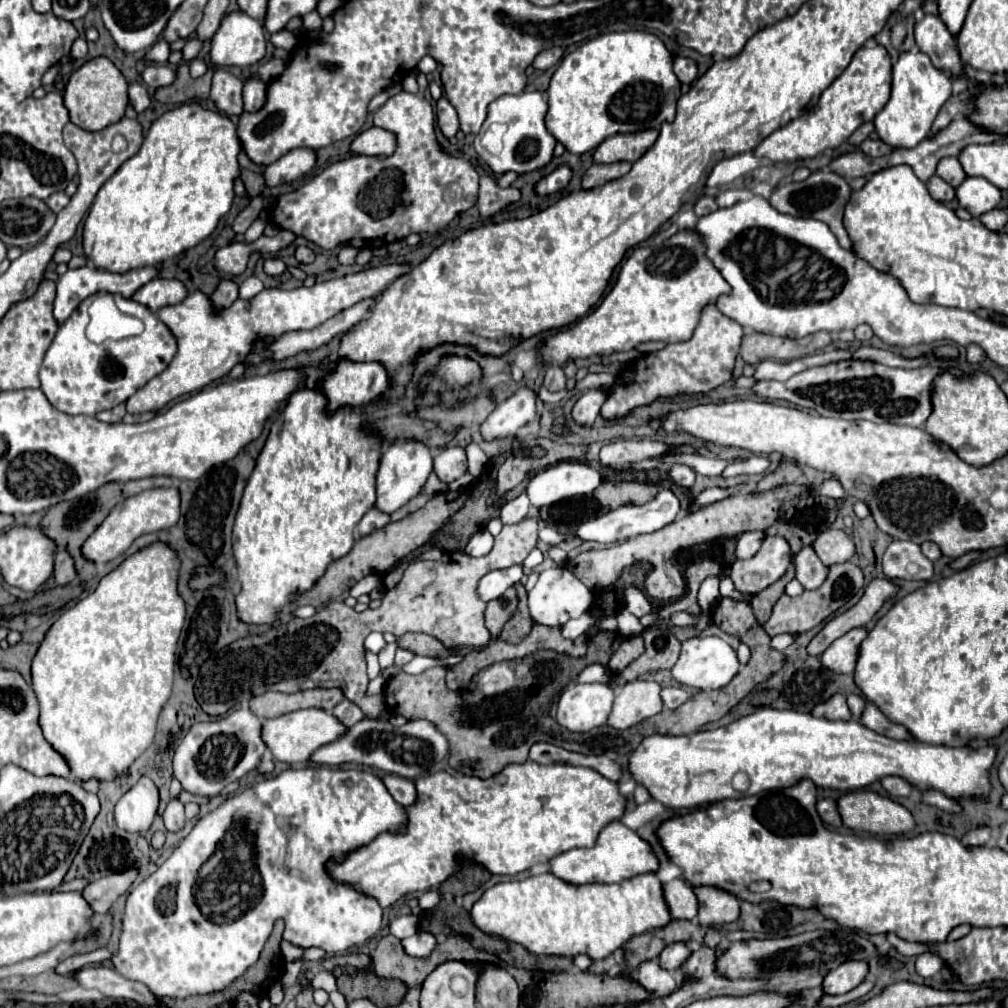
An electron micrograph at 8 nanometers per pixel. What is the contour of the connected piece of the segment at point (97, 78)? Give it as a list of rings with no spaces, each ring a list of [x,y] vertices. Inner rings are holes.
[[[93,58],[85,62],[79,70],[75,70],[65,88],[65,106],[71,114],[71,122],[81,126],[83,130],[97,132],[107,128],[109,124],[119,122],[125,116],[125,108],[129,104],[127,96],[127,80],[115,68],[115,64],[107,58]]]

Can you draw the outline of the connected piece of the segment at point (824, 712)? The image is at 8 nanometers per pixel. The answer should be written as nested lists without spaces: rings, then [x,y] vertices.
[[[835,694],[831,700],[817,704],[811,714],[827,718],[827,720],[851,720],[851,712],[843,694]]]

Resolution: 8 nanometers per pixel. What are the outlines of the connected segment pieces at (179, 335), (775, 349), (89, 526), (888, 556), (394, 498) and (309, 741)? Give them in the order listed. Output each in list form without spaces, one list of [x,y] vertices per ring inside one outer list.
[[[387,264],[379,268],[361,270],[357,274],[349,274],[343,278],[333,278],[327,282],[317,282],[311,288],[295,288],[295,290],[279,290],[265,288],[257,296],[249,300],[237,298],[231,308],[223,310],[219,316],[211,314],[211,302],[203,292],[189,294],[183,302],[175,306],[165,306],[159,310],[159,320],[171,330],[177,340],[177,354],[169,362],[169,366],[151,378],[143,388],[139,388],[127,400],[127,412],[141,414],[149,410],[165,410],[173,400],[193,394],[207,384],[223,378],[237,362],[243,362],[255,338],[281,336],[289,330],[311,330],[325,320],[333,318],[337,312],[351,308],[353,304],[379,298],[383,290],[397,280],[399,276],[411,270],[409,264]]]
[[[753,332],[743,338],[741,356],[747,364],[755,366],[763,360],[793,360],[801,356],[809,356],[817,350],[823,350],[831,344],[829,332],[815,332],[805,338],[781,338],[771,334]]]
[[[111,482],[111,484],[105,484],[105,486],[101,486],[99,490],[91,492],[91,494],[85,496],[85,498],[71,500],[71,502],[61,502],[61,504],[49,508],[47,514],[43,516],[41,524],[39,524],[41,532],[45,532],[45,536],[49,536],[51,540],[55,540],[55,544],[57,544],[59,548],[65,548],[65,550],[73,556],[75,568],[77,568],[77,578],[79,578],[81,584],[87,584],[87,582],[91,582],[91,580],[95,578],[95,564],[89,562],[89,560],[85,560],[85,558],[81,556],[81,544],[83,544],[83,542],[87,540],[87,536],[105,520],[105,516],[113,510],[113,506],[115,506],[117,502],[121,502],[121,498],[123,498],[123,496],[121,496],[121,486],[115,484],[115,482]]]
[[[893,540],[883,556],[883,572],[891,580],[929,580],[933,562],[921,554],[915,542]]]
[[[397,440],[395,444],[391,444],[381,456],[381,466],[379,466],[379,472],[377,472],[377,502],[375,502],[375,508],[385,512],[385,514],[399,510],[403,504],[407,504],[411,498],[415,498],[421,492],[431,470],[433,470],[433,456],[431,456],[429,448],[423,446],[421,442]]]
[[[307,708],[265,720],[261,736],[277,760],[295,764],[295,762],[307,762],[313,756],[313,752],[317,752],[317,748],[331,744],[333,740],[339,740],[341,736],[345,736],[347,730],[349,728],[343,726],[331,712],[325,712],[321,708]]]

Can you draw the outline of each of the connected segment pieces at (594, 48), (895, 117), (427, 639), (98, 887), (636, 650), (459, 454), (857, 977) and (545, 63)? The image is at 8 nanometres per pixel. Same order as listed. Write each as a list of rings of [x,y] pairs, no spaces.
[[[609,32],[591,38],[569,52],[549,84],[547,130],[571,154],[595,150],[613,134],[655,128],[675,118],[681,82],[673,72],[673,56],[651,32]]]
[[[903,52],[893,66],[893,90],[885,108],[875,116],[875,132],[885,144],[895,148],[913,148],[929,136],[931,124],[941,106],[951,96],[951,78],[937,70],[923,52]]]
[[[409,632],[401,636],[397,644],[401,648],[413,650],[415,654],[423,654],[423,656],[445,656],[447,654],[447,648],[441,644],[441,640],[437,640],[435,636],[423,634],[423,632]]]
[[[129,868],[125,872],[113,872],[101,880],[91,882],[83,890],[83,896],[97,914],[105,914],[109,912],[111,904],[133,886],[137,876],[139,876],[137,868]]]
[[[631,636],[631,638],[625,638],[621,642],[621,646],[617,648],[617,652],[611,656],[609,664],[607,664],[607,670],[611,674],[615,672],[621,672],[625,670],[633,660],[637,660],[637,656],[641,656],[643,652],[643,638],[641,636]]]
[[[445,448],[435,456],[435,474],[441,482],[453,482],[467,472],[467,454],[463,448]]]
[[[849,960],[825,976],[823,992],[825,994],[845,994],[853,990],[855,986],[859,986],[865,974],[867,974],[867,962]]]
[[[553,46],[553,48],[545,50],[545,52],[541,52],[541,54],[535,58],[533,66],[539,68],[539,70],[547,70],[547,68],[555,66],[555,64],[561,60],[561,54],[563,54],[561,46]]]

